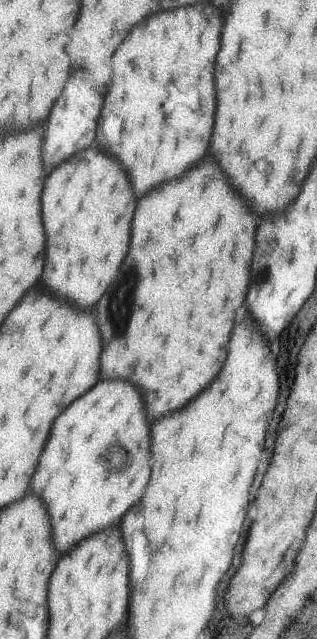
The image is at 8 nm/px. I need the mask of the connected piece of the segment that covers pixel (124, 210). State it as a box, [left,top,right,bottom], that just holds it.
[40,147,136,309]

